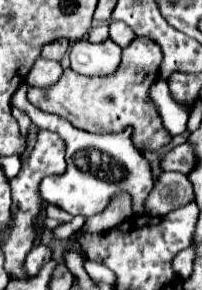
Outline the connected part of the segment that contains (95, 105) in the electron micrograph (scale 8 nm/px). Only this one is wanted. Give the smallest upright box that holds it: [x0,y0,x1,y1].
[31,37,171,151]

